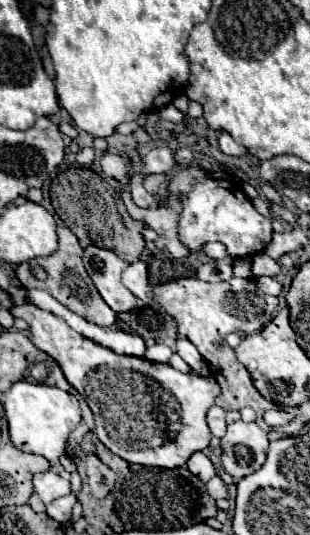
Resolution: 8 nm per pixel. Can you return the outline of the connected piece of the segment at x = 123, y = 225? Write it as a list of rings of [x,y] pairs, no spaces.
[[[82,166],[64,170],[52,180],[50,198],[52,198],[56,214],[78,236],[82,248],[90,244],[98,248],[108,248],[126,262],[136,262],[142,256],[146,246],[144,246],[144,238],[140,230],[144,228],[144,224],[138,220],[132,220],[126,206],[118,198],[118,194],[100,174]]]

